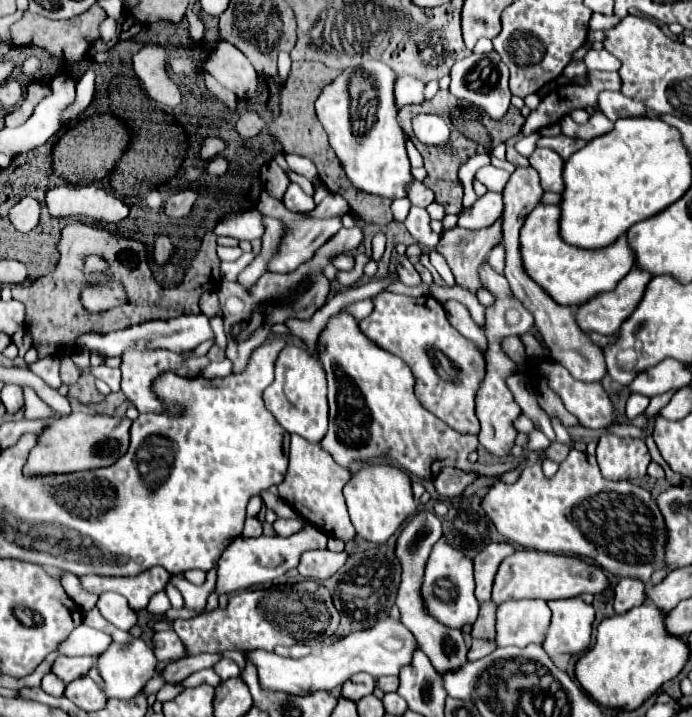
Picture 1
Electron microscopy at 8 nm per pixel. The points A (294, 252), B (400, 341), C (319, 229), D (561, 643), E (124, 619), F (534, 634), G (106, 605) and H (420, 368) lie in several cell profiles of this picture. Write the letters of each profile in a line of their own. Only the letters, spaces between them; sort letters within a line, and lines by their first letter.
A C
B H
D
E G
F

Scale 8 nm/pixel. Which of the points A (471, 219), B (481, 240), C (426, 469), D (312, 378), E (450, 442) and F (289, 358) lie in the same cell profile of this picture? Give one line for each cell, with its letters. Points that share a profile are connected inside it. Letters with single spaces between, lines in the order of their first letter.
A
B
C E
D F

